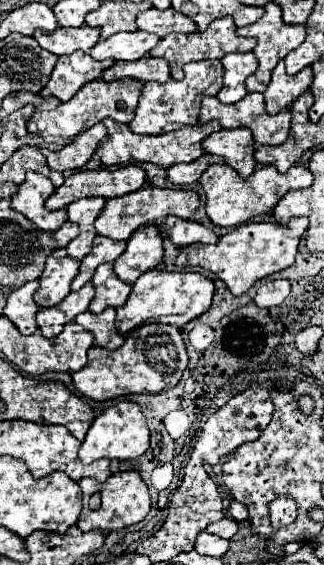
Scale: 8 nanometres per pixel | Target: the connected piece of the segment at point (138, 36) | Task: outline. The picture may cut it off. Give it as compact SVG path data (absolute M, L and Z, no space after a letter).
M132 31L132 33L116 33L106 41L98 41L90 55L94 59L124 59L124 61L136 61L148 55L152 47L160 41L158 35L146 33L146 31Z

